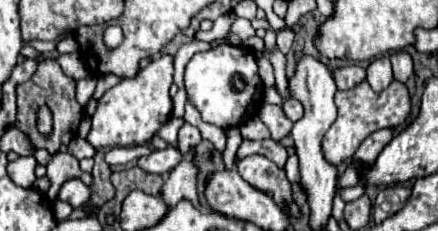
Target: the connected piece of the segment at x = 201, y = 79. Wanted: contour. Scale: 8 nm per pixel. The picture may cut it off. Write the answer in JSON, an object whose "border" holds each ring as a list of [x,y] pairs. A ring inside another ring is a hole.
{"border":[[[214,47],[204,53],[196,53],[194,59],[186,65],[184,85],[188,93],[188,101],[200,111],[206,123],[218,127],[240,127],[258,109],[258,101],[262,99],[262,81],[258,75],[256,57],[244,47]],[[234,79],[244,83],[242,89],[236,89]]]}

